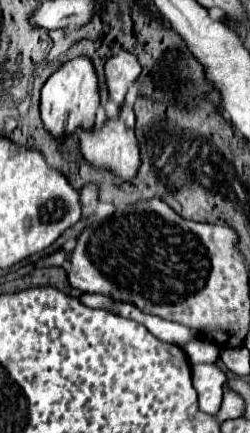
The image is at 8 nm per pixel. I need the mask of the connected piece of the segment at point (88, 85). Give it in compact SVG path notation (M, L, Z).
M79 56L73 60L67 60L57 72L49 76L41 90L41 120L43 130L53 138L61 140L63 136L75 134L79 128L89 130L95 124L95 112L99 106L99 92L97 92L97 74L87 56Z

